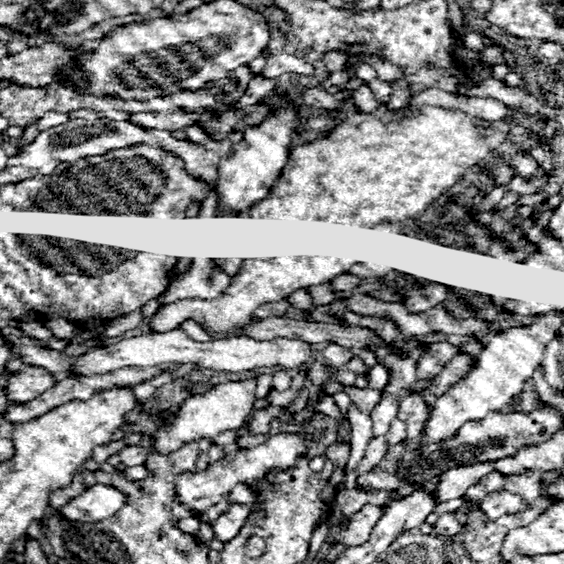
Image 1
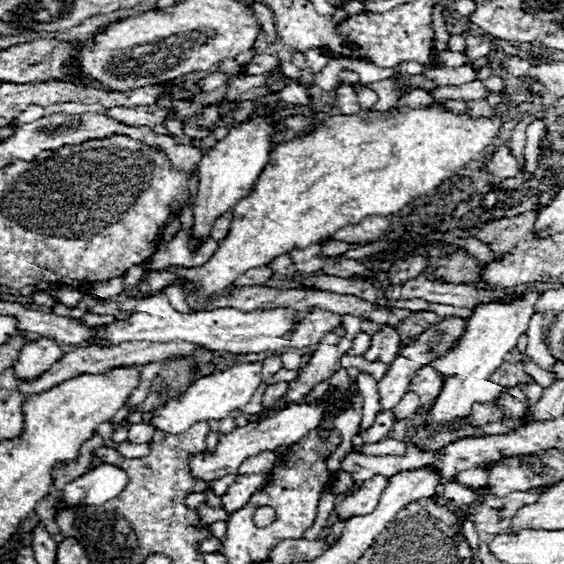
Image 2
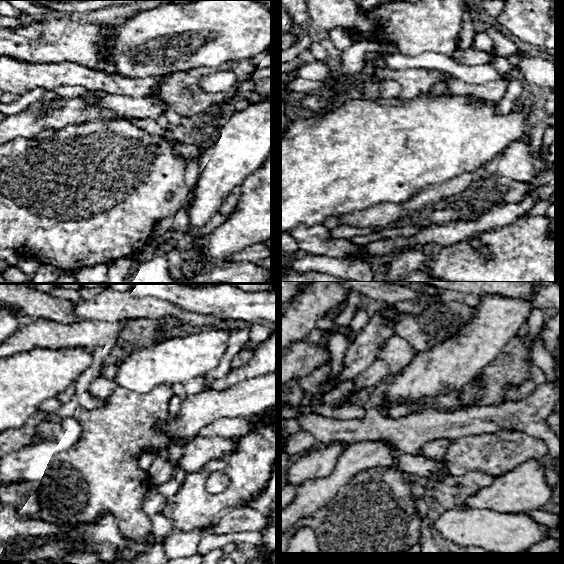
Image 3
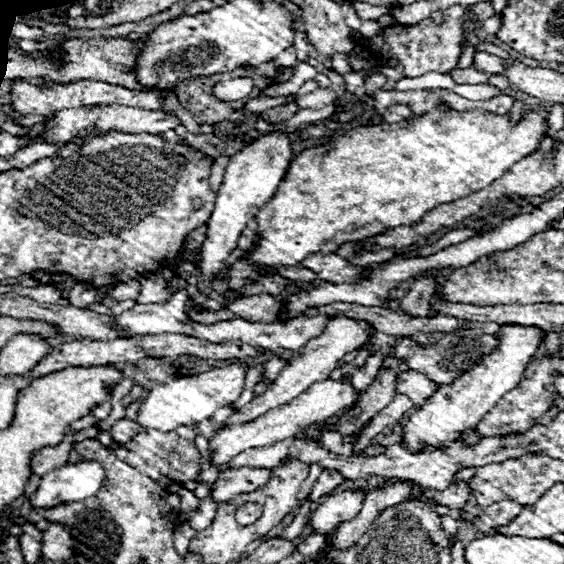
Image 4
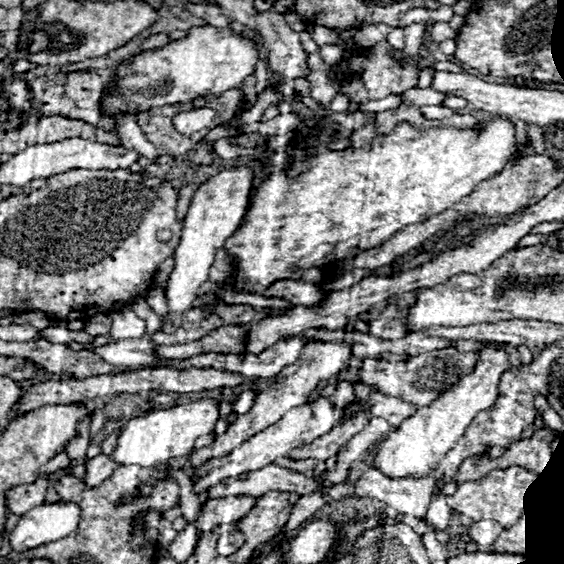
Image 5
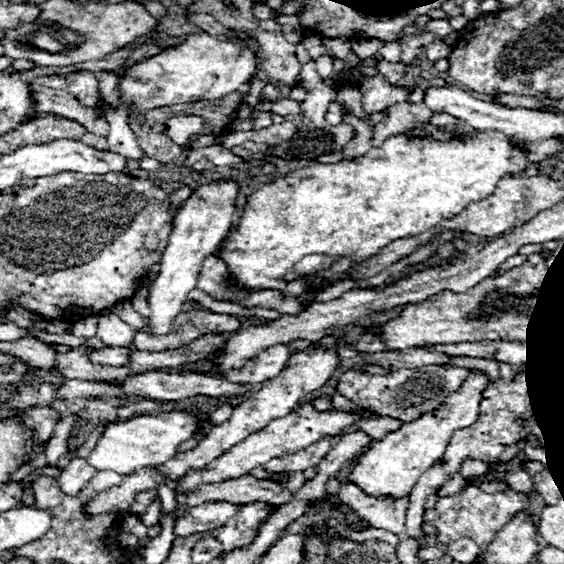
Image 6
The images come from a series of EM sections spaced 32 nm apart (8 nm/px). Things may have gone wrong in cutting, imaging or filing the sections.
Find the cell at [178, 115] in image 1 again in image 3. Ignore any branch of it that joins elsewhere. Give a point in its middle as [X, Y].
[132, 107]

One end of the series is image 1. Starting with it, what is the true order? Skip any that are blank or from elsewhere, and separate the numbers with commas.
1, 2, 3, 4, 5, 6

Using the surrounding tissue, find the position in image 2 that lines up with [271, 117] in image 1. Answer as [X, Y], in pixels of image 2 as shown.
[253, 115]

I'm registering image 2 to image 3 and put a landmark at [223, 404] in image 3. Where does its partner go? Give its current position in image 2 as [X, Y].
[262, 437]

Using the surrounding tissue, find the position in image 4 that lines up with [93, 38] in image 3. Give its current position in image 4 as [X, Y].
[109, 54]

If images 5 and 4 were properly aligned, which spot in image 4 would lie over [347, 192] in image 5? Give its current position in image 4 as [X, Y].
[382, 168]

